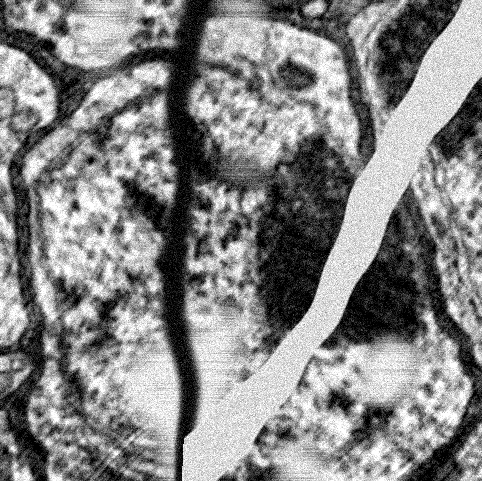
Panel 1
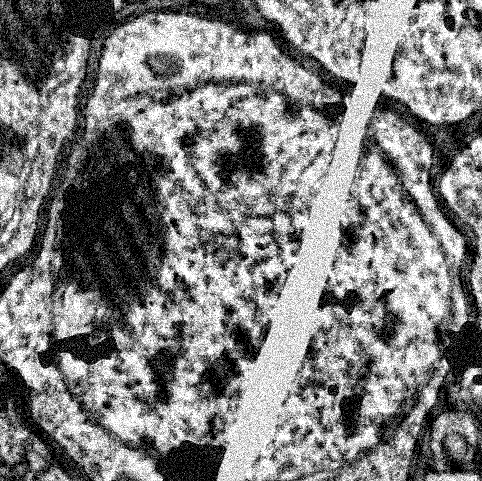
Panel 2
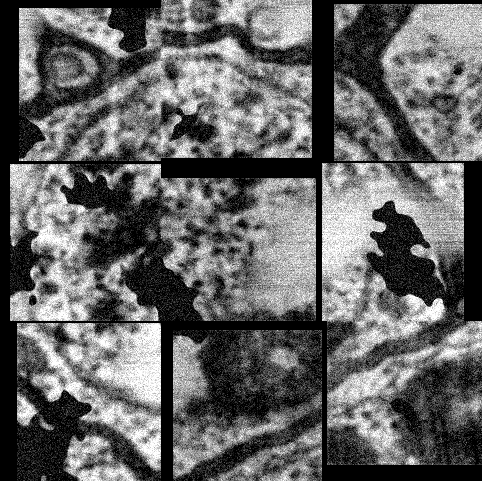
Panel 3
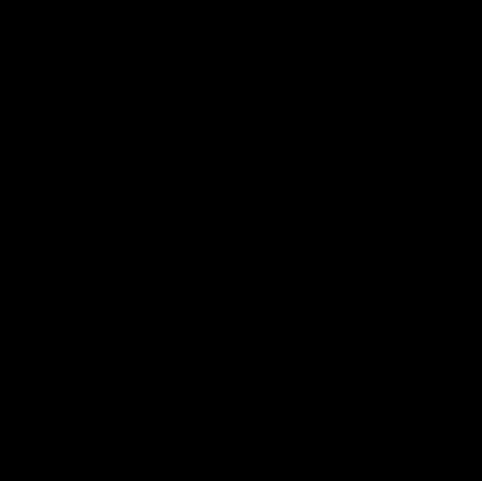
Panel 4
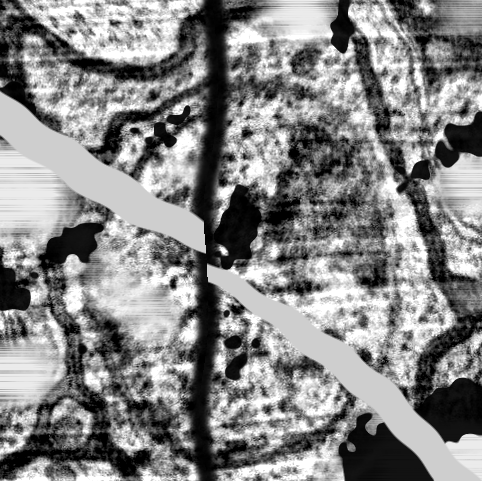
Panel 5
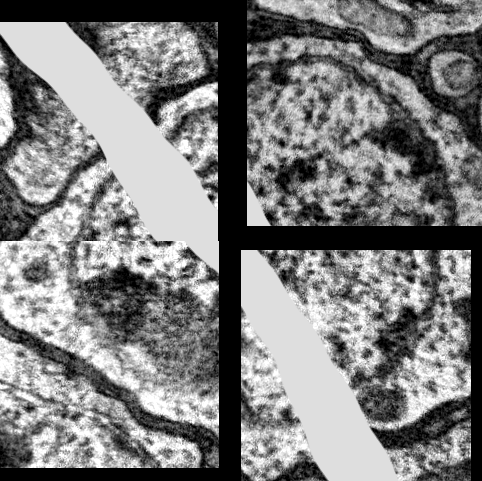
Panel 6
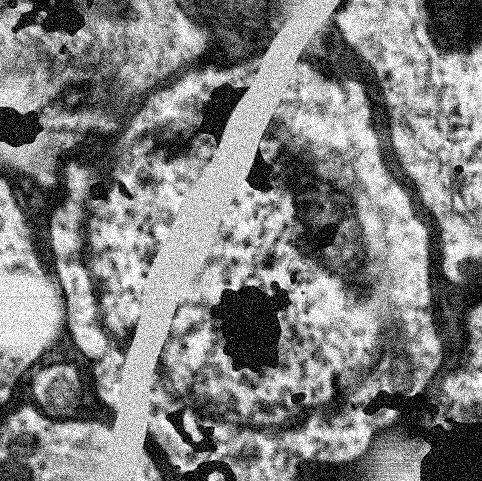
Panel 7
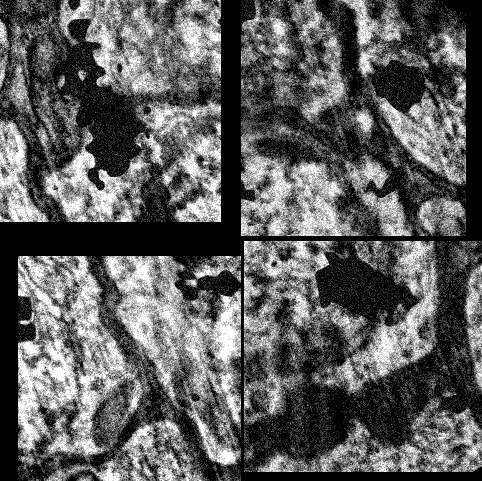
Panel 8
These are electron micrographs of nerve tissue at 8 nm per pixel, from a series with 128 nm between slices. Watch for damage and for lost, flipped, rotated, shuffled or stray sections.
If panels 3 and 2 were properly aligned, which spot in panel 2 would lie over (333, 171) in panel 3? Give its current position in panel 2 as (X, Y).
(302, 127)

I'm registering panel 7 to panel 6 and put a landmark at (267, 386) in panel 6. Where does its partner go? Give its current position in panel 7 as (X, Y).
(365, 329)

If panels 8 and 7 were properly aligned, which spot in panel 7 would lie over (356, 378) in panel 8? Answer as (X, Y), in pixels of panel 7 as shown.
(275, 432)

